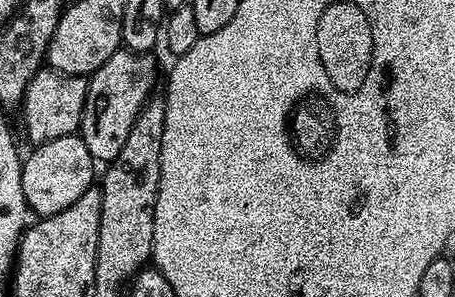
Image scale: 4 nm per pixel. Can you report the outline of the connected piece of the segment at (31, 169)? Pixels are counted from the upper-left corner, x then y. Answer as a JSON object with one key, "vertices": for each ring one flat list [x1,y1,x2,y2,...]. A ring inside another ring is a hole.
{"vertices":[[72,135,61,139,53,139,52,141,46,141,44,145,34,146,30,151,32,153,26,154,23,163,21,187,25,191,28,210,36,218,52,217,57,215,57,211,65,211,69,207,73,207,73,203,77,203,77,199,81,199,81,195,85,195,85,191,92,188,94,181,91,180,94,177,96,180,97,177,97,163,89,155,89,147,85,147,82,137]]}

